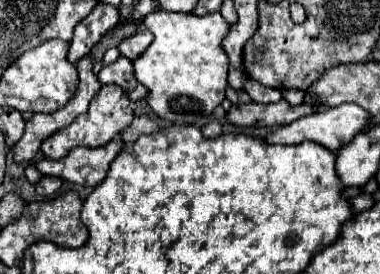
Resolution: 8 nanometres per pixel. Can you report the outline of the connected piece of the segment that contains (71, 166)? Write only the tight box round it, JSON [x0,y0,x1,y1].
[34,139,124,187]

